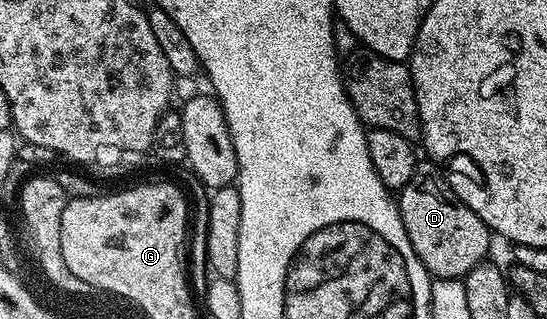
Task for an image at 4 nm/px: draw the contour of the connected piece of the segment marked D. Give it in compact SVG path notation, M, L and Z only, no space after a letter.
M419 163L412 178L397 193L398 213L404 222L408 242L431 277L439 280L465 278L477 264L487 259L492 233L490 227L448 186L439 165Z

